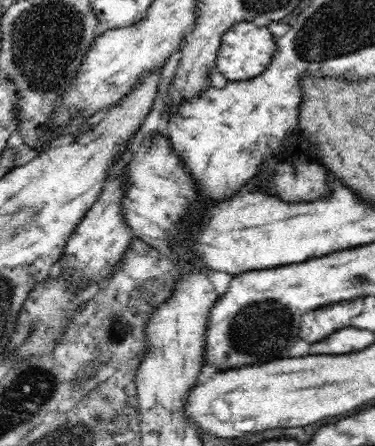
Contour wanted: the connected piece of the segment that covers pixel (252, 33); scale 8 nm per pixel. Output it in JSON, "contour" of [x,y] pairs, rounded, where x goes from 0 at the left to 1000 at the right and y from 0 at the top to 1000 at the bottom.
{"contour":[[[677,49],[619,54],[597,74],[589,103],[573,132],[576,157],[587,159],[605,182],[645,182],[693,168],[720,146],[736,110],[736,85],[715,58],[688,58]]]}

